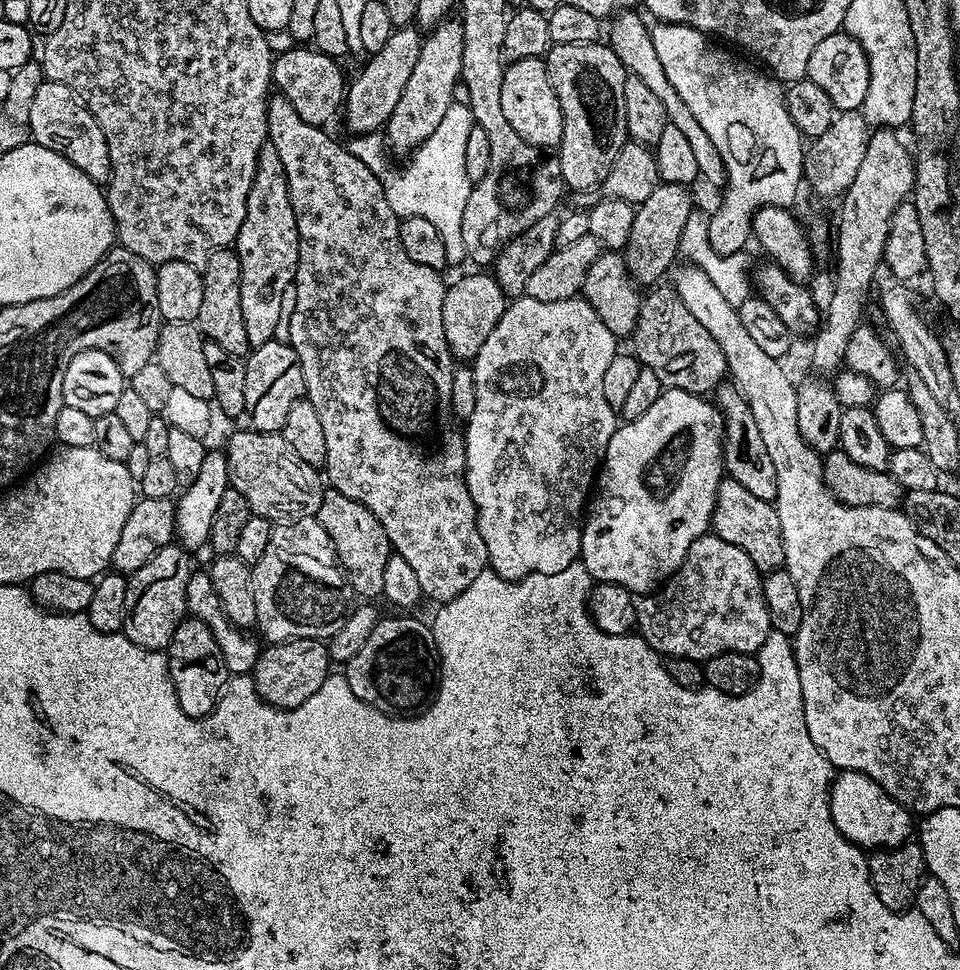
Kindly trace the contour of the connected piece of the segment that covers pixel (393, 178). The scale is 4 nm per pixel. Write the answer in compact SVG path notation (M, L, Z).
M453 102L450 110L446 110L446 118L442 118L442 122L438 122L438 130L434 130L434 134L430 134L430 138L426 138L426 142L422 142L419 148L407 157L408 165L400 169L392 168L391 162L388 161L386 140L380 132L353 135L352 141L347 141L346 144L350 154L354 154L354 158L366 162L366 166L370 166L372 173L382 182L386 202L390 202L390 210L394 210L396 216L426 218L426 222L432 223L438 229L438 234L442 234L442 246L446 246L446 258L449 265L452 266L465 263L466 260L462 242L462 213L466 210L466 198L470 198L472 193L473 181L469 180L466 174L466 137L470 134L473 126L472 110L467 103Z

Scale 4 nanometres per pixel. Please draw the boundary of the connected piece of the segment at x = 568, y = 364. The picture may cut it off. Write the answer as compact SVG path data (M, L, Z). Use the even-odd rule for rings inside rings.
M526 294L517 296L505 307L502 318L498 318L498 326L490 330L490 338L478 350L476 359L471 365L474 370L474 386L478 390L478 398L474 401L474 414L466 422L464 434L464 457L466 468L464 477L470 490L470 498L476 507L478 530L482 534L482 542L486 542L488 567L504 580L520 580L531 572L538 574L558 574L558 570L566 570L566 566L577 563L580 555L580 534L582 517L590 500L590 489L594 477L601 467L606 450L610 446L610 438L618 427L618 412L606 402L602 395L602 377L606 375L606 366L610 366L610 358L618 351L618 338L606 330L606 322L598 318L598 314L582 298L563 300L562 302L538 302L538 298L530 298Z

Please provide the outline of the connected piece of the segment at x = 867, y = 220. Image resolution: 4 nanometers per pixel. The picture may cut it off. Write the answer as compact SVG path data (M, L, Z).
M876 130L871 133L869 146L863 155L862 166L854 177L849 188L842 195L840 204L840 225L834 228L834 244L836 240L836 285L832 288L832 297L828 300L828 312L823 313L822 323L815 333L816 341L812 344L812 364L820 372L835 373L844 364L846 342L850 342L850 334L861 324L864 306L868 302L868 291L872 288L872 279L876 271L884 264L884 251L888 234L892 230L892 219L898 206L911 197L916 186L916 166L913 153L899 140L892 130Z

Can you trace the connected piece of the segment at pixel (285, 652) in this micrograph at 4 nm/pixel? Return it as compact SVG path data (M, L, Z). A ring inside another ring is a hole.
M284 640L280 644L268 644L261 651L256 660L254 679L256 681L256 693L268 704L276 708L297 708L310 698L322 686L322 682L330 675L330 661L328 658L328 645L323 640Z

